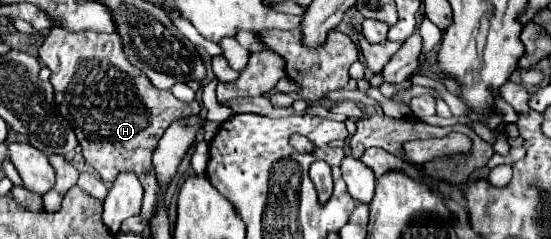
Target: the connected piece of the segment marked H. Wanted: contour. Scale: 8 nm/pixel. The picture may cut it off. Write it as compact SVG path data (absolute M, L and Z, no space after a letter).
M53 28L49 36L45 38L43 46L39 48L39 60L53 72L51 84L55 88L55 104L59 108L59 114L65 120L69 120L69 124L75 128L85 162L91 164L95 172L101 176L101 180L105 182L113 182L119 172L137 174L145 190L140 215L149 222L155 216L155 208L157 208L159 194L161 194L151 156L157 148L159 138L175 120L199 114L201 110L199 102L197 106L187 106L181 100L177 100L169 90L155 88L141 70L137 70L135 66L127 62L117 34L101 34L101 32L91 32L91 30L89 32L67 32L63 28Z

